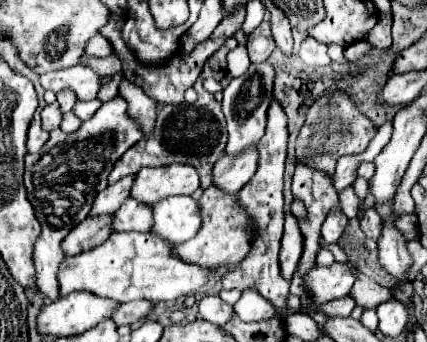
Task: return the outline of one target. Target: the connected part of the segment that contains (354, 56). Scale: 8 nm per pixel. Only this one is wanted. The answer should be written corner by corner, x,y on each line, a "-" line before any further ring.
365,40
363,42
357,42
357,44
351,44
345,48
345,58
349,62
357,62
361,58
365,58
369,54
369,50
373,50
373,46
369,46

